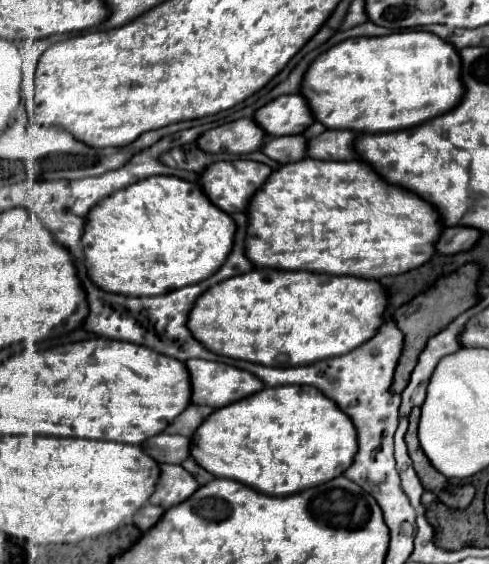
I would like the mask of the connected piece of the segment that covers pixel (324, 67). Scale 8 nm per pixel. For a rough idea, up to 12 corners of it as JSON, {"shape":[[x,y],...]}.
{"shape":[[426,31],[346,39],[308,67],[316,121],[416,127],[456,107],[458,51]]}

